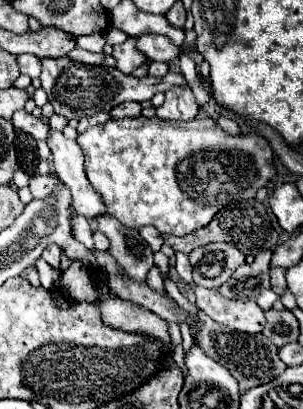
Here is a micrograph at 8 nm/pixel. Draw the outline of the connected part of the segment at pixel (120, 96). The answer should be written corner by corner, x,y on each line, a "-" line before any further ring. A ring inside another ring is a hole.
43,58
43,72
41,72
41,88
47,92
49,102
55,108
55,114
65,116
67,120
73,118
85,118
93,116
97,112
109,112
121,102
133,100
133,102
143,102
151,100
157,92
167,92
173,86
187,86
185,78
171,70
163,78
135,78
135,76
123,76
117,68
107,68
107,66
87,66
79,62
71,62
67,58

